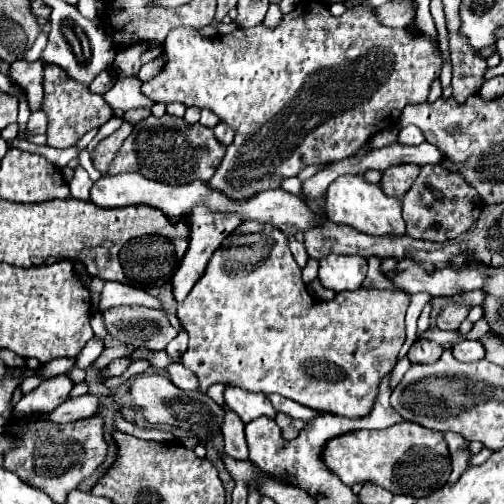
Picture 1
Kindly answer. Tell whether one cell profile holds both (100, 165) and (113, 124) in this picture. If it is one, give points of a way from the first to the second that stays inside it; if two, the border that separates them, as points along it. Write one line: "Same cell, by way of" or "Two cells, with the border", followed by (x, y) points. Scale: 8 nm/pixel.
Two cells, with the border (91, 154), (93, 149), (97, 147), (97, 143), (101, 139), (105, 139), (105, 137), (115, 133), (125, 120)

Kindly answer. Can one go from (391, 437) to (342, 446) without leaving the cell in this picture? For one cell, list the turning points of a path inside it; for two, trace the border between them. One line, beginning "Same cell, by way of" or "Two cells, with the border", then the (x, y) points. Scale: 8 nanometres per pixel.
Same cell, by way of (347, 444)

